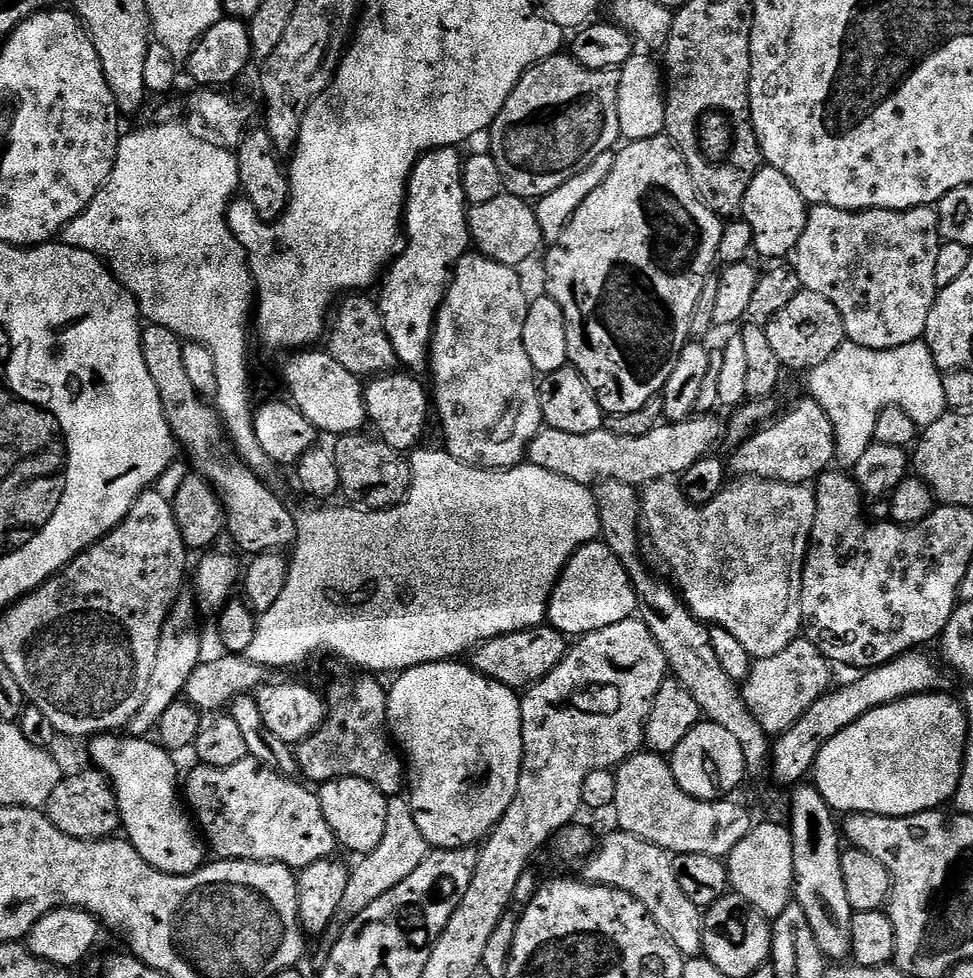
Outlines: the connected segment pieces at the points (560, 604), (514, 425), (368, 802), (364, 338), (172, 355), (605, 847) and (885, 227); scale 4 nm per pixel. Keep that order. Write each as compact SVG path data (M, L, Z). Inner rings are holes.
M593 542L581 544L578 551L568 559L560 581L552 591L546 620L565 638L579 638L587 632L614 626L614 622L631 620L637 612L636 591L630 582L630 574L626 574L622 562L618 562L610 546Z
M466 254L456 264L456 273L452 276L452 285L444 296L442 306L436 315L436 325L432 331L432 347L430 349L430 373L432 372L432 384L430 380L430 396L434 401L434 416L440 419L440 432L444 435L443 451L448 452L458 462L462 462L471 468L486 468L489 472L502 472L506 468L516 468L525 463L530 442L545 427L542 418L542 406L540 405L540 389L538 387L538 373L534 366L530 366L530 358L526 355L526 346L522 342L522 330L526 327L526 314L530 296L524 293L524 284L520 281L521 273L515 268L499 264L489 256L479 254Z
M349 776L337 780L328 780L319 785L318 795L322 814L341 849L345 848L348 852L365 854L378 846L386 831L389 797L383 796L370 782Z
M352 294L339 301L326 332L327 340L328 355L334 358L334 362L338 362L338 366L350 370L350 374L375 378L397 371L398 361L394 346L390 346L390 338L386 338L379 303L373 297L371 300L368 294Z
M148 324L140 333L142 338L142 358L146 358L146 370L150 370L150 378L154 378L154 386L158 386L158 398L162 398L162 410L166 414L166 422L170 430L176 435L177 445L188 451L188 460L192 463L191 471L197 476L203 477L211 484L220 498L220 505L224 507L226 517L226 532L232 540L248 552L249 557L261 556L267 552L287 553L296 543L296 518L292 510L271 492L269 485L257 478L252 471L241 462L236 455L231 443L226 442L224 424L215 407L205 397L194 390L186 375L186 366L182 363L182 350L184 344L180 337L175 336L166 326Z
M613 830L604 841L583 861L583 879L589 884L605 884L608 888L617 888L628 892L658 922L658 926L674 942L674 946L685 958L696 958L704 951L702 946L701 909L696 907L686 894L682 894L682 886L678 886L678 878L674 878L672 856L656 845L635 837L629 832Z
M817 204L808 209L806 230L802 230L802 238L798 238L798 246L790 257L790 264L791 267L795 268L801 285L807 291L814 294L822 294L822 298L826 298L826 302L830 302L836 307L838 314L842 318L842 326L844 327L847 343L857 344L866 350L878 350L881 352L882 350L894 350L898 346L906 346L910 342L923 337L926 330L926 318L930 318L930 310L934 306L938 291L936 271L940 268L940 247L942 247L942 241L935 207L911 208L905 212L874 210L873 208L869 212L847 212L846 210L838 210L837 208Z

